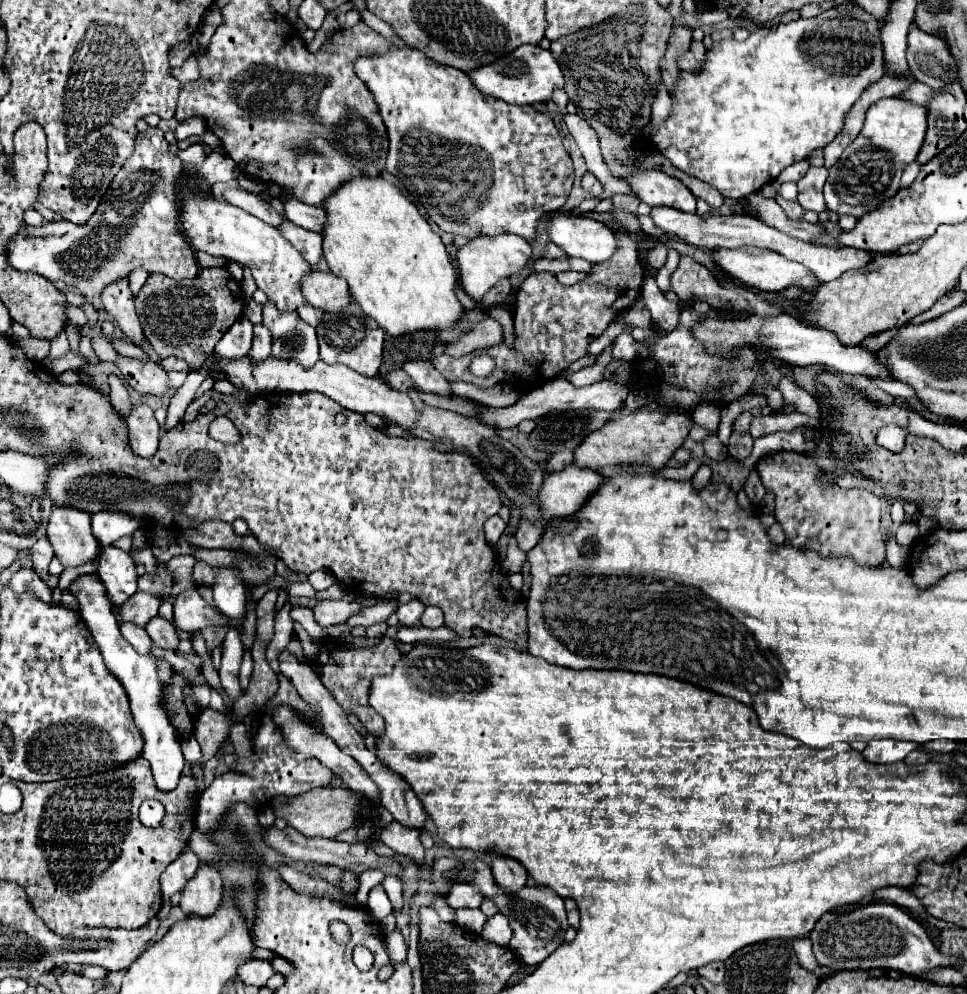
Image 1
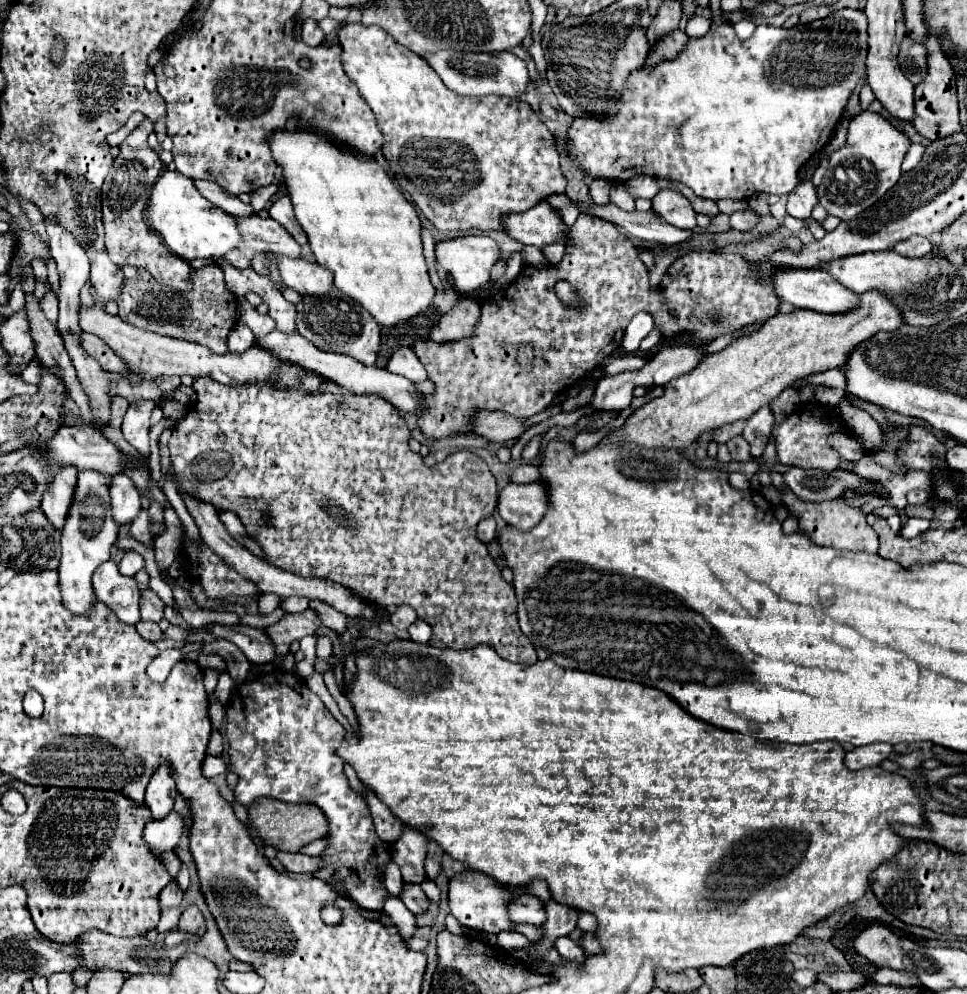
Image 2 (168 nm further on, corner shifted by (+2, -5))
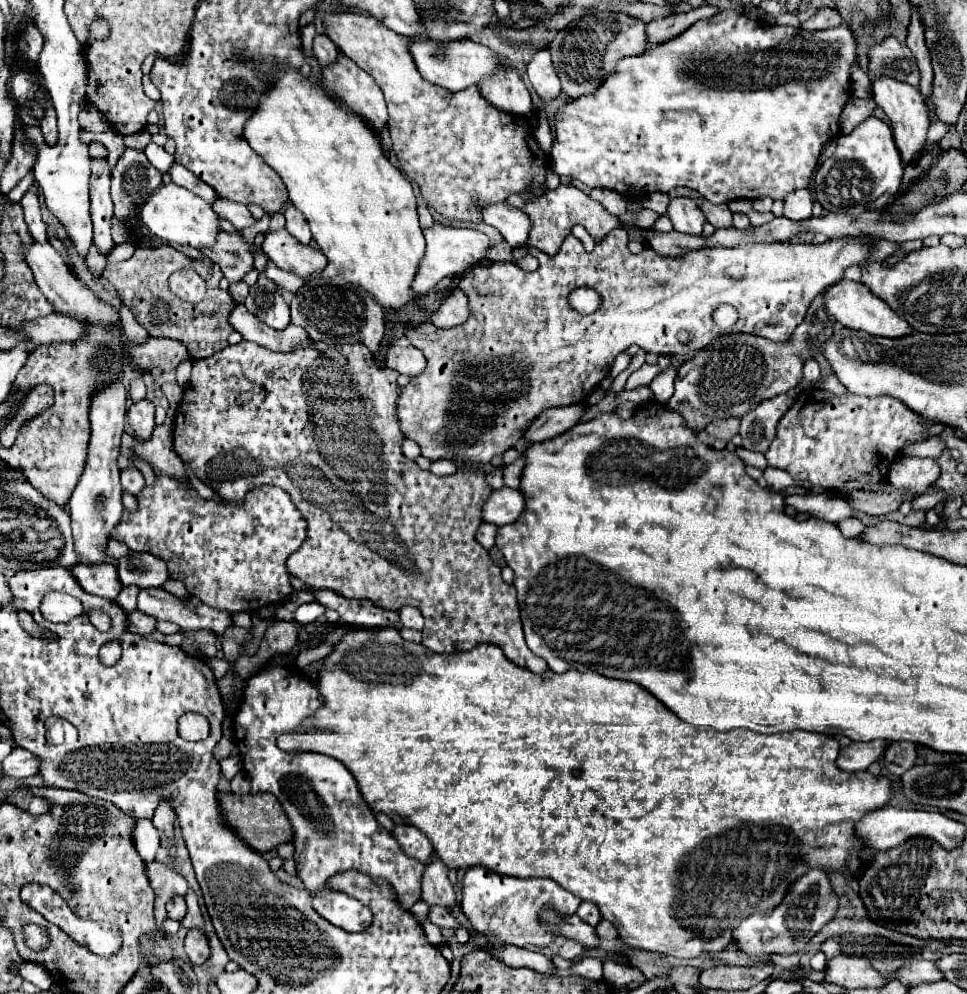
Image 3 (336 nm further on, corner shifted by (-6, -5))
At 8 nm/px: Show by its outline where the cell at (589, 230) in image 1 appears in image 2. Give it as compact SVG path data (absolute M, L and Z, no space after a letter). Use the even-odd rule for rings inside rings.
M545 201L525 213L503 213L501 225L511 239L523 245L535 245L541 249L551 241L567 243L567 227L563 219Z

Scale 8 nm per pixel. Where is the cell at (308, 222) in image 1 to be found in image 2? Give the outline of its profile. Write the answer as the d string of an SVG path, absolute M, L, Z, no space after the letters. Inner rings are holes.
M287 195L279 197L271 209L269 209L269 215L287 229L287 233L299 243L299 245L307 245L307 235L303 233L303 229L299 229L299 223L295 221L295 211L291 209L291 201Z

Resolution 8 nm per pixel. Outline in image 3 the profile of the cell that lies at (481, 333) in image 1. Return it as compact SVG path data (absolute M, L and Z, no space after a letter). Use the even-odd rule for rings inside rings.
M453 289L451 295L439 307L439 311L431 317L431 323L439 329L457 327L459 323L465 323L469 315L471 315L471 311L469 311L467 295L461 289Z

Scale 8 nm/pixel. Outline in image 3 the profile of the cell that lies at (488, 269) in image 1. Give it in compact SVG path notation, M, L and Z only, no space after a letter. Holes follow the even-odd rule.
M433 225L425 231L425 257L423 265L417 271L417 277L413 281L413 289L417 293L429 293L443 277L447 275L463 275L475 265L481 265L487 257L487 251L491 247L491 241L487 235L475 231L475 229L459 229L459 227L447 227L447 225Z

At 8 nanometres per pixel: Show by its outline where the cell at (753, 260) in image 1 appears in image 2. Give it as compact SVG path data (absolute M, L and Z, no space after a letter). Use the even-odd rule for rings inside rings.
M783 269L775 273L775 291L779 297L787 303L793 303L799 309L811 309L817 313L847 313L851 309L859 307L859 295L853 293L851 289L843 287L839 281L833 279L831 273L827 271L799 271L799 269Z

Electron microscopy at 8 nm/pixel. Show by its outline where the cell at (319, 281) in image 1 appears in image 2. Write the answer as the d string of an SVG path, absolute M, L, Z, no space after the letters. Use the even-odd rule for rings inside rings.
M279 255L277 269L279 269L283 283L287 287L299 291L301 295L307 295L307 293L319 295L319 293L327 293L333 287L331 273L325 267L311 263L303 257Z

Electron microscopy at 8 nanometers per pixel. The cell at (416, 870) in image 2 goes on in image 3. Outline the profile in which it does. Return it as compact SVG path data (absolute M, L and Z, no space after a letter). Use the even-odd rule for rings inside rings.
M433 853L431 861L425 865L423 885L421 885L423 893L421 899L427 905L443 905L443 907L455 905L455 891L447 879L447 871L449 871L447 865L443 865L443 861L439 861L439 857L435 857Z

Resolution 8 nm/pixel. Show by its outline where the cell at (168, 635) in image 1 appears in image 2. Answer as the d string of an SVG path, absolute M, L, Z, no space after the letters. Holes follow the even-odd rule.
M139 621L139 623L137 623L137 631L139 631L139 635L143 635L147 641L157 641L157 639L163 635L163 631L159 629L159 625L153 623L153 621Z

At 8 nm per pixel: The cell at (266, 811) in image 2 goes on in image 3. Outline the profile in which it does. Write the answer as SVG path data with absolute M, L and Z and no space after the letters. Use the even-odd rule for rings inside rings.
M219 793L219 801L223 807L223 815L229 827L233 827L255 851L269 853L281 843L293 841L293 829L283 813L279 801L271 793L257 793L257 795L235 795L235 793Z

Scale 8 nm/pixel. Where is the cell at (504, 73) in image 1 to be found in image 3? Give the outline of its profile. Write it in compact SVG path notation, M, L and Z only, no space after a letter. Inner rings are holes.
M461 39L461 41L451 41L451 43L433 43L433 41L411 41L409 43L411 55L415 59L415 65L419 69L419 73L423 75L423 79L445 87L449 91L461 91L467 89L471 85L479 85L479 81L483 77L491 77L495 75L495 71L499 71L501 67L505 67L503 59L487 49L481 43L475 43L471 39Z

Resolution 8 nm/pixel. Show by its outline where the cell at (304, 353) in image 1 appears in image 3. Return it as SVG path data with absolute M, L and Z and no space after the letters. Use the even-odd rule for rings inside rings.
M219 233L217 243L213 247L203 247L201 251L207 259L221 267L229 283L243 281L243 277L250 287L257 283L259 273L253 267L253 255L247 251L239 235Z

